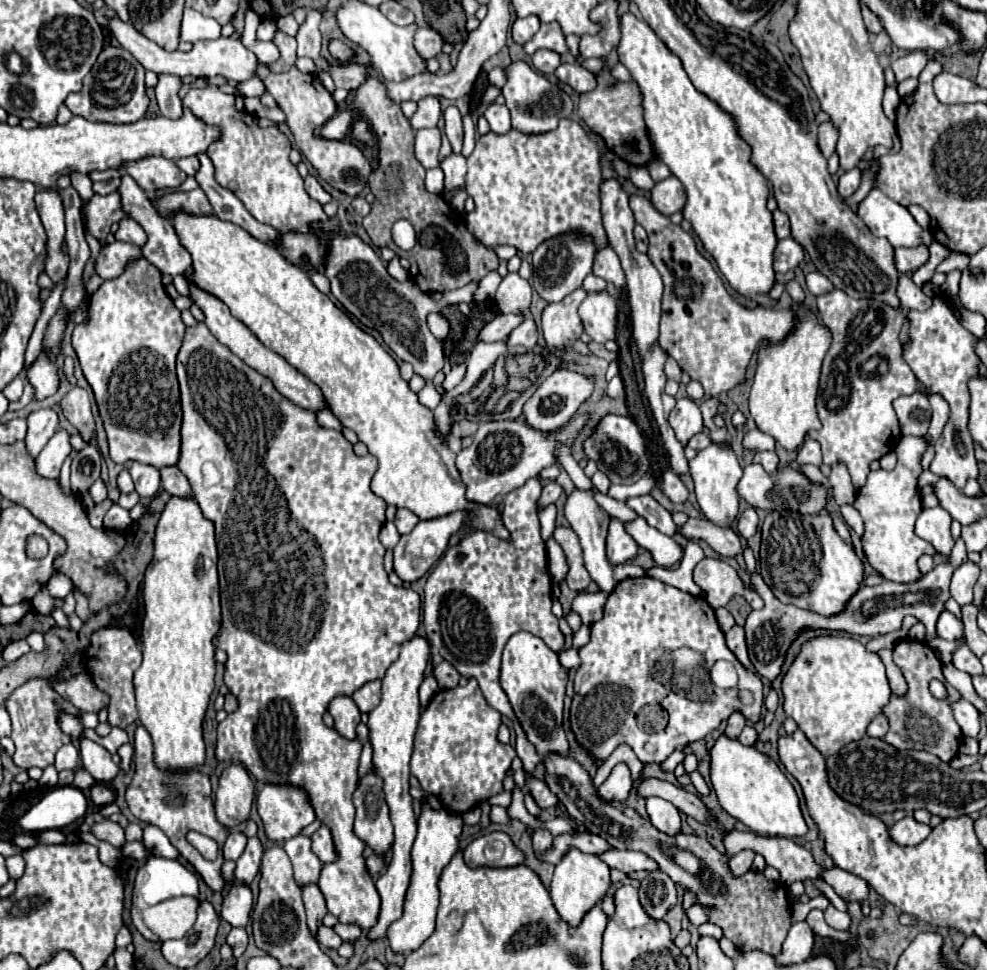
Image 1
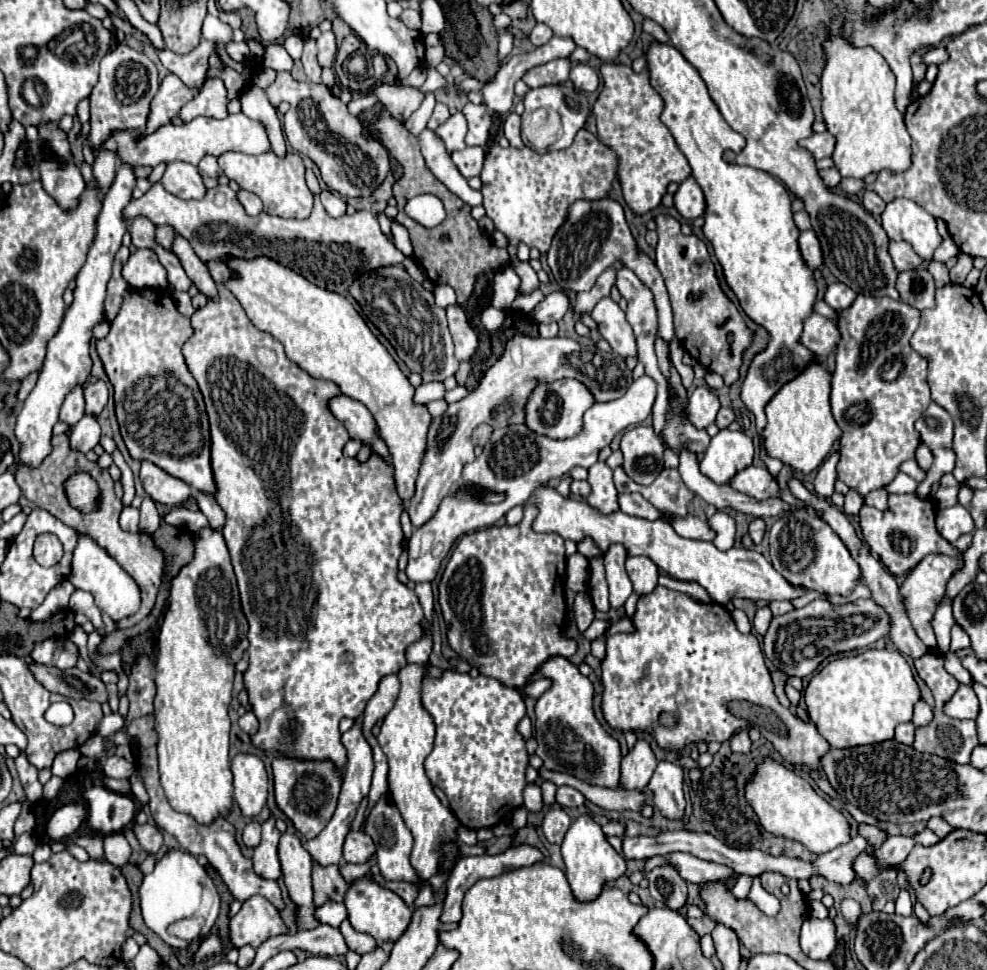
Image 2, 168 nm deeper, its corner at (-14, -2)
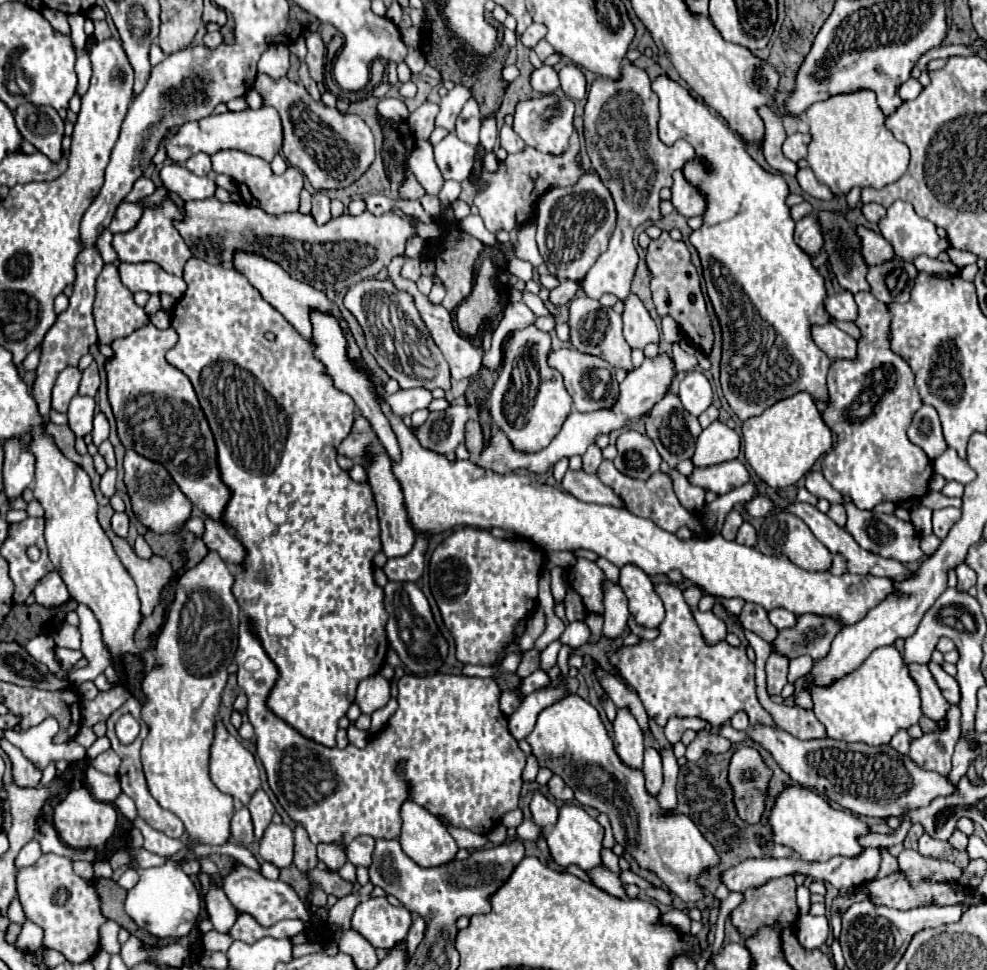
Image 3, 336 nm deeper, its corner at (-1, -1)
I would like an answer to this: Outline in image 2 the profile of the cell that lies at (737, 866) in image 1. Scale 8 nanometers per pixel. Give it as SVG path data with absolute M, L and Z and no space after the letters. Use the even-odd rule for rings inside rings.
M741 875L741 877L735 881L735 885L733 885L733 895L739 897L739 899L747 897L747 893L749 893L749 889L751 889L751 883L753 883L753 877L751 877L751 875Z

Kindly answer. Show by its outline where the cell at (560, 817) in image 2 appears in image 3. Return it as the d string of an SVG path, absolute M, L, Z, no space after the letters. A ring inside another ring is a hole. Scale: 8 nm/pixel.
M534 792L534 798L530 802L530 810L532 810L532 816L534 816L534 822L538 826L542 826L544 830L550 830L554 824L556 824L556 818L558 818L558 808L552 800L548 800L542 792Z

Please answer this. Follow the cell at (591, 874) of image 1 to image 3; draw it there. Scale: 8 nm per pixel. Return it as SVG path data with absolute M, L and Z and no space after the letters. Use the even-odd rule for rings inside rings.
M568 802L568 804L564 804L560 808L558 822L554 824L552 832L546 836L546 842L548 842L548 848L550 848L552 860L560 868L564 868L568 864L576 864L576 866L580 866L584 870L592 870L598 864L602 864L602 860L600 860L602 836L604 836L604 828L592 816L588 816L588 812L582 806Z

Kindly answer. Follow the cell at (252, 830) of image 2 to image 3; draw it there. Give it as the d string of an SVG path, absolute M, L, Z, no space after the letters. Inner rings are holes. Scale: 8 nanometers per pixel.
M242 806L234 818L232 818L232 838L238 842L238 844L252 844L254 842L254 828L252 828L252 818L250 818L250 812L246 806Z

